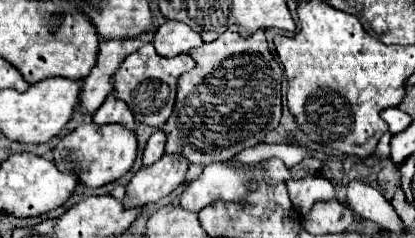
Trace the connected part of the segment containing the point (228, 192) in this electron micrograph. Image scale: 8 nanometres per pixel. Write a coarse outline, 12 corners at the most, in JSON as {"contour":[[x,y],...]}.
{"contour":[[228,163],[204,167],[180,207],[198,213],[216,199],[242,201],[248,171]]}

